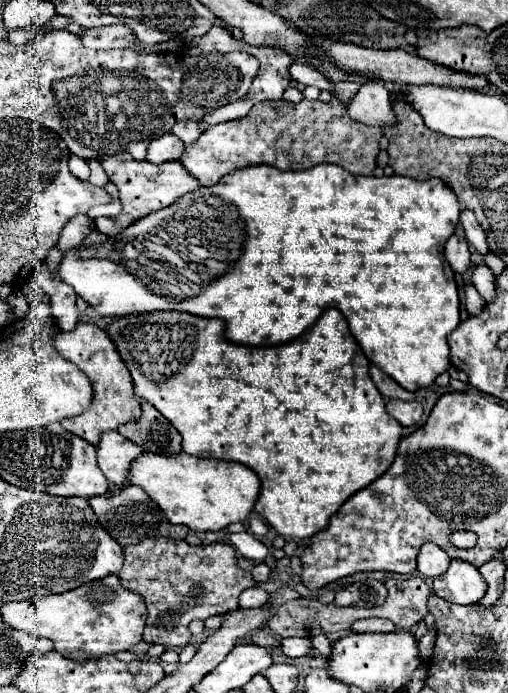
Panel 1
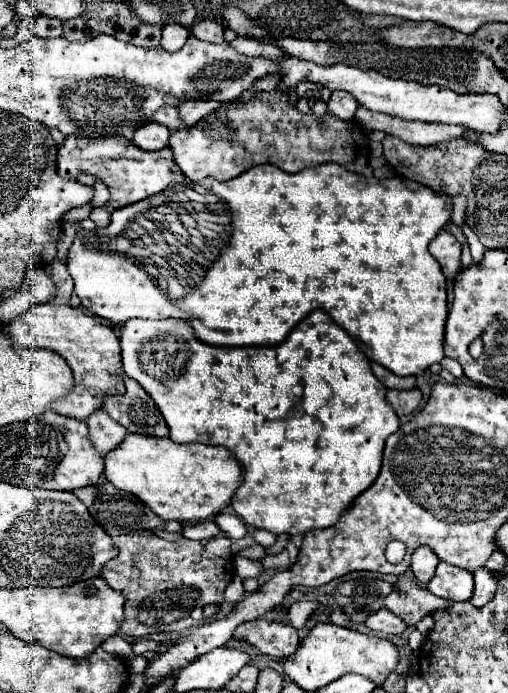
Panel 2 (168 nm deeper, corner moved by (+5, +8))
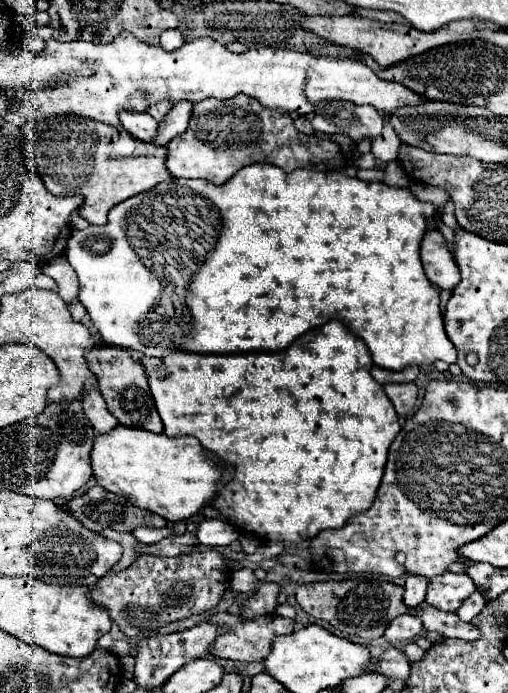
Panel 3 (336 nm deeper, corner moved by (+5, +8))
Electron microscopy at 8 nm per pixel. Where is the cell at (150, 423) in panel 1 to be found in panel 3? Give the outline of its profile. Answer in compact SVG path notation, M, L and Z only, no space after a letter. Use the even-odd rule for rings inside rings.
M99 345L97 349L87 351L87 363L93 375L97 377L97 385L107 403L107 409L121 425L145 429L151 433L163 433L163 423L155 409L155 401L151 397L147 373L139 353L133 353L127 349L115 349L109 345Z

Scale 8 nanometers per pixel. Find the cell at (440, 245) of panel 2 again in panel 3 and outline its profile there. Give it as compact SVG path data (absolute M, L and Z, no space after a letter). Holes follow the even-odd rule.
M429 229L425 235L423 235L423 241L421 241L421 261L423 261L423 269L425 269L425 275L427 279L439 289L447 289L447 291L453 291L459 283L459 269L453 261L453 255L451 251L447 249L447 243L445 243L445 237L435 231L435 229Z

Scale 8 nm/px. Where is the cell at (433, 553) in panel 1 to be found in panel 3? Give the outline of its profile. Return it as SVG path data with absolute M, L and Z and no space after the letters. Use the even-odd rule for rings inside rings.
M409 575L405 581L405 595L403 603L407 609L413 609L425 601L425 589L427 589L427 577Z

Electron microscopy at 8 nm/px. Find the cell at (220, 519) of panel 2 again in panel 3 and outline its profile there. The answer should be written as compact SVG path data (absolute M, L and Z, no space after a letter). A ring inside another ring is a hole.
M203 519L197 523L197 539L205 547L221 547L239 539L239 531L223 519Z

